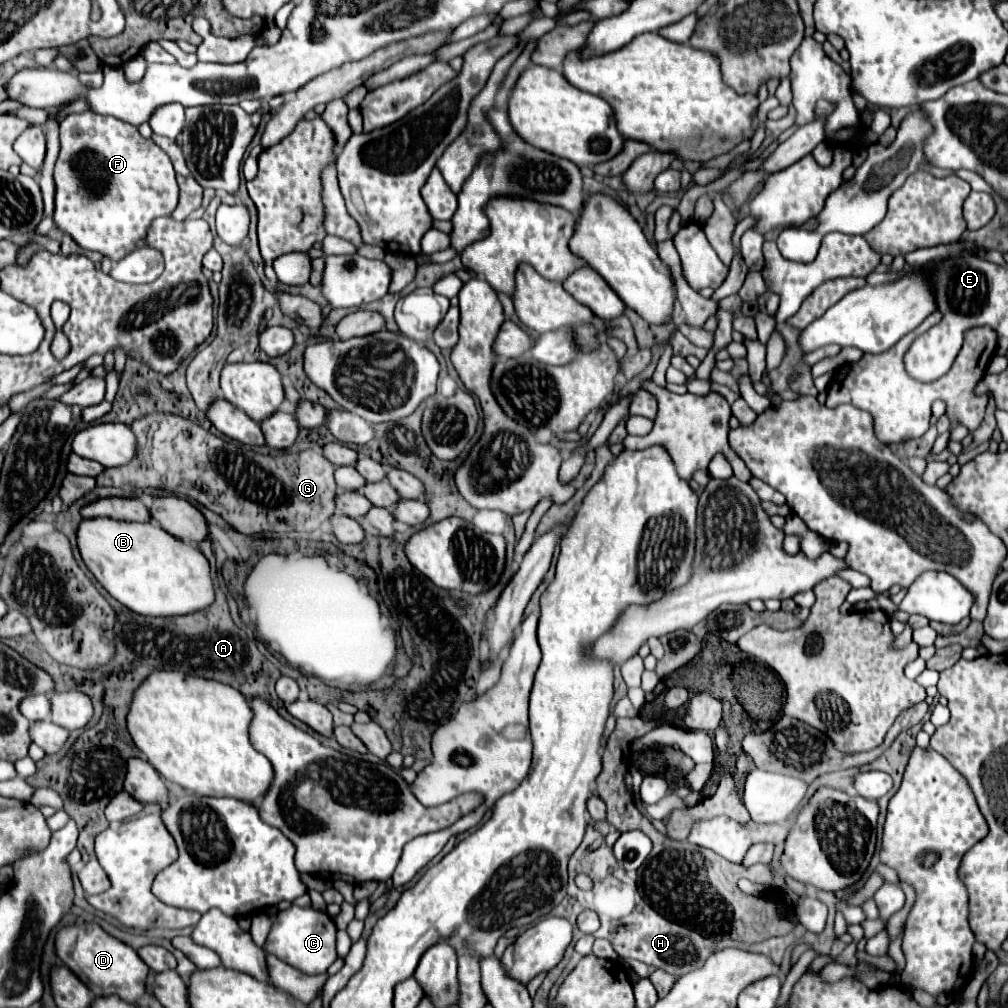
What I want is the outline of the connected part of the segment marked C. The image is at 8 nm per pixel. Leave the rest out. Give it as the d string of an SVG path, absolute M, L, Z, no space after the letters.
M292 904L290 908L278 912L278 918L268 934L264 948L304 974L326 974L328 966L338 958L336 932L338 930L328 914L318 912L314 908L300 908Z

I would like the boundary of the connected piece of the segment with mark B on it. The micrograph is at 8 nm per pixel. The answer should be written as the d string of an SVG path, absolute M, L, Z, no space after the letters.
M112 518L82 520L78 528L82 560L104 590L136 614L180 616L206 610L216 600L210 564L192 544L172 538L158 524L118 522Z

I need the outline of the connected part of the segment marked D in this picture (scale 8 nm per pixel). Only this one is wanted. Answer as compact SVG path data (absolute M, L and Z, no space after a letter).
M94 922L62 928L56 936L56 954L92 990L94 998L118 996L128 1004L138 1004L140 998L148 992L148 966L142 962L138 952L128 944L108 936Z

